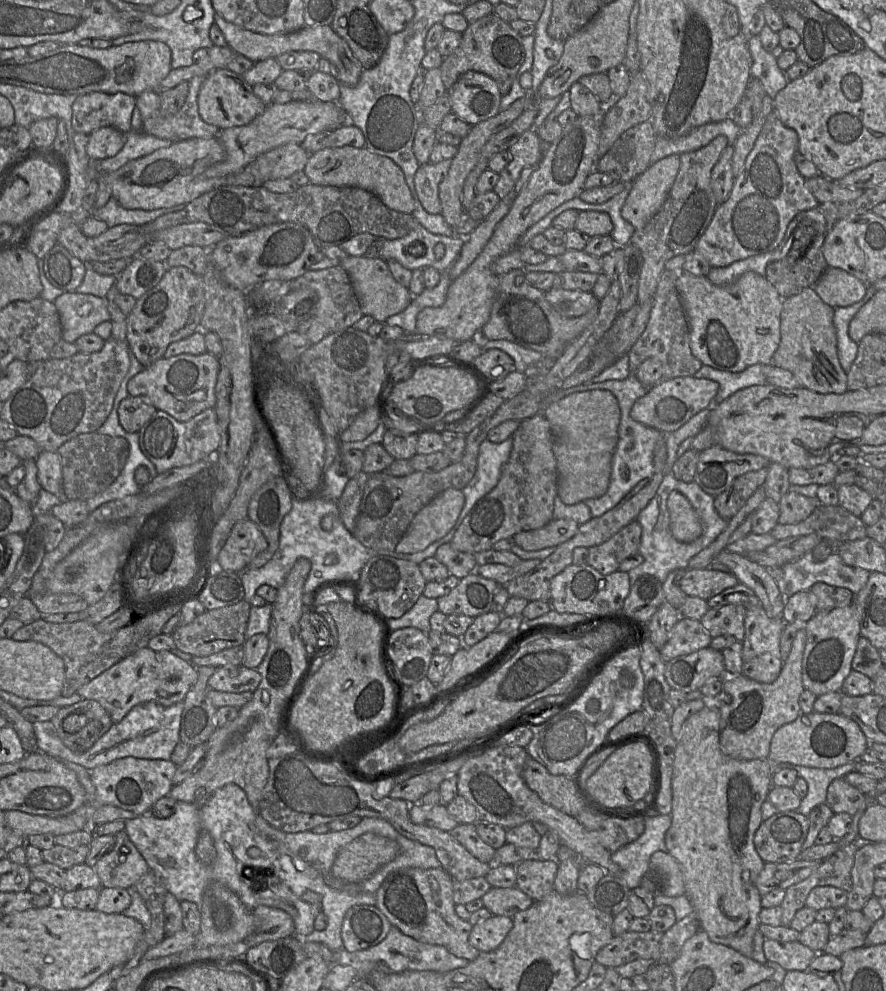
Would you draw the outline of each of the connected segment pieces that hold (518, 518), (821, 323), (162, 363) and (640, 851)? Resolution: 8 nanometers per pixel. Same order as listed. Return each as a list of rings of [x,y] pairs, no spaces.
[[[537,413],[524,419],[520,421],[511,439],[511,453],[508,461],[502,467],[498,484],[488,494],[480,498],[463,519],[450,543],[453,549],[471,554],[487,551],[492,549],[493,545],[500,540],[510,539],[522,531],[542,528],[553,520],[558,473],[553,453],[553,433],[549,421],[543,413]]]
[[[813,287],[783,299],[780,315],[780,343],[772,356],[772,365],[790,371],[800,387],[821,394],[847,391],[847,374],[842,369],[837,351],[833,323],[834,308],[822,301]]]
[[[208,352],[162,357],[131,378],[127,390],[130,396],[146,399],[156,409],[167,412],[180,422],[186,422],[200,412],[215,407],[219,368],[218,357]]]
[[[670,814],[644,817],[643,834],[611,854],[612,861],[621,868],[619,878],[629,889],[640,886],[642,877],[650,871],[650,857],[654,852],[667,852],[665,834],[671,822]]]

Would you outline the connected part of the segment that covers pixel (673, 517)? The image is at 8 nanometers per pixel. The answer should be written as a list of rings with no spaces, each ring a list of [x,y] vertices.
[[[671,491],[667,499],[667,510],[670,516],[670,531],[676,540],[690,543],[701,536],[701,521],[683,494]]]

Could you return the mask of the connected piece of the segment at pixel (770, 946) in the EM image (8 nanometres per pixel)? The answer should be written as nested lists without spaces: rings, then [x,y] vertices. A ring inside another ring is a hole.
[[[765,939],[763,952],[767,962],[779,964],[786,971],[807,971],[818,953],[799,941],[779,942]]]

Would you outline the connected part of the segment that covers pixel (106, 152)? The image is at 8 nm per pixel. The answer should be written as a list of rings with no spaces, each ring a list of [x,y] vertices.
[[[102,127],[88,135],[87,155],[91,160],[114,157],[125,144],[125,135],[113,127]]]

